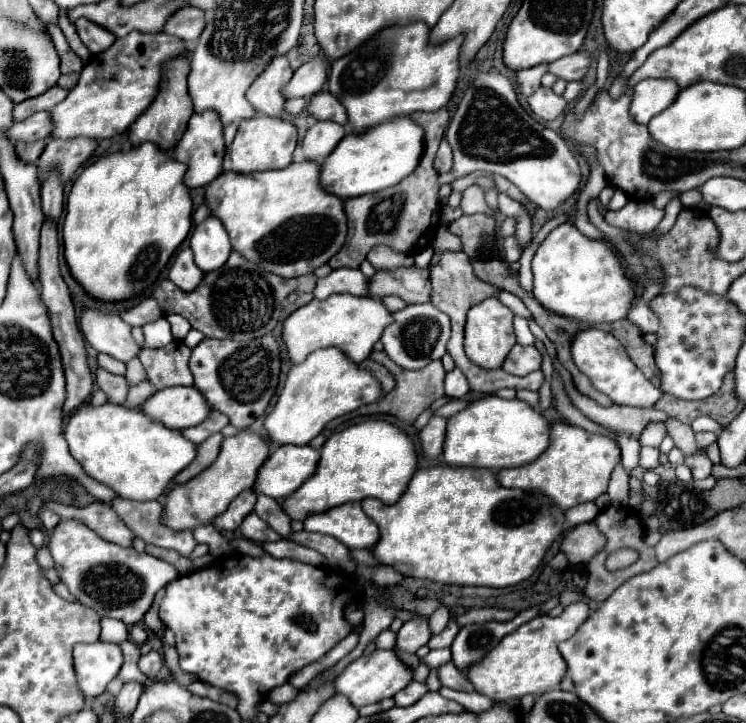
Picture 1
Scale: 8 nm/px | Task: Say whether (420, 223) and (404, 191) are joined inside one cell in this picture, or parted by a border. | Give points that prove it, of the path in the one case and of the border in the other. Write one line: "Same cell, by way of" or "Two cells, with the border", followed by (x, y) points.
Same cell, by way of (416, 206)

